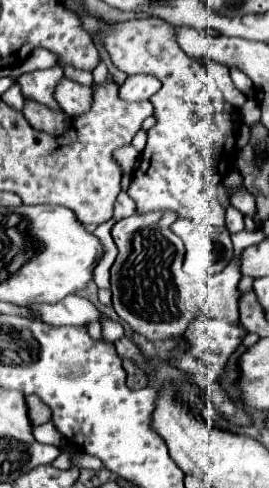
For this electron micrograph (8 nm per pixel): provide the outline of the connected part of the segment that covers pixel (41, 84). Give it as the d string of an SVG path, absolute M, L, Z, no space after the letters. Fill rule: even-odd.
M55 65L49 69L37 69L31 73L23 73L17 81L21 83L21 91L25 97L35 99L37 103L43 103L57 111L59 105L53 99L53 91L61 77L63 77L63 67Z

